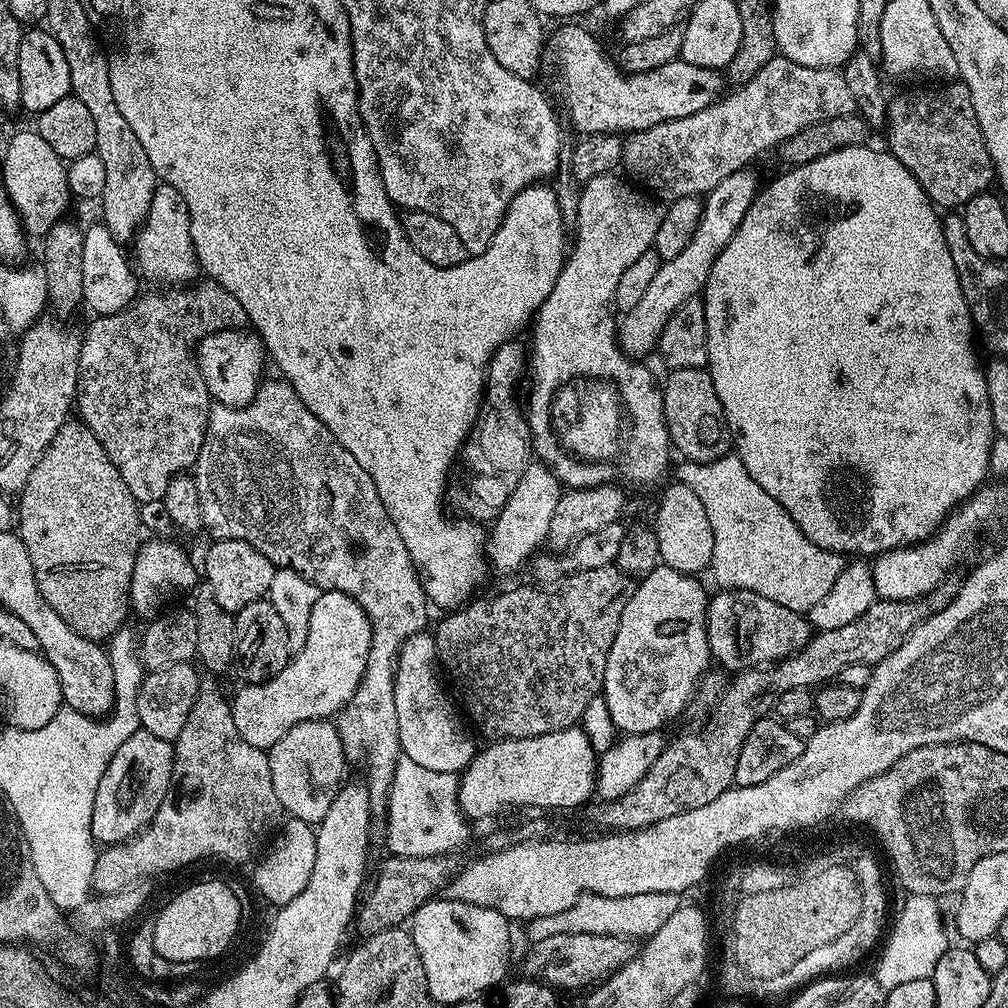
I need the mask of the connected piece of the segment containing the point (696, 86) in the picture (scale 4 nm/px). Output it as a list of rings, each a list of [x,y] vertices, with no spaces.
[[[564,22],[560,29],[556,33],[551,33],[550,36],[550,56],[556,59],[556,72],[560,75],[560,94],[564,98],[564,108],[568,111],[568,116],[572,119],[572,124],[574,127],[580,131],[580,134],[595,134],[597,132],[610,132],[613,134],[631,134],[633,132],[644,131],[648,127],[657,126],[657,124],[662,122],[669,122],[670,119],[685,118],[689,117],[690,114],[696,114],[700,110],[705,110],[706,107],[715,103],[722,96],[724,84],[726,85],[726,80],[723,75],[715,68],[707,68],[706,66],[694,66],[690,62],[681,60],[679,58],[666,62],[666,66],[658,66],[654,70],[649,72],[630,72],[625,75],[622,71],[619,63],[615,59],[612,60],[610,57],[604,53],[604,48],[587,32],[584,28],[579,28],[576,22]]]

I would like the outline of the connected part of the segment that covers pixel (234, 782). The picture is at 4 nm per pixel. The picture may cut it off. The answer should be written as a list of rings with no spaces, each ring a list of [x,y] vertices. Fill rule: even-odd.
[[[212,678],[201,679],[200,692],[190,710],[190,718],[186,718],[182,734],[174,741],[176,765],[172,768],[171,791],[174,800],[176,796],[176,804],[165,802],[158,806],[152,823],[137,836],[105,847],[97,855],[92,875],[92,887],[97,895],[110,894],[110,891],[120,888],[123,883],[136,885],[147,881],[147,876],[160,876],[163,872],[184,868],[203,856],[217,856],[220,860],[248,860],[256,851],[259,853],[277,831],[282,820],[282,809],[278,794],[274,794],[274,778],[270,778],[268,752],[250,746],[242,734],[238,734],[231,703],[226,696],[224,700],[219,686],[208,679]]]

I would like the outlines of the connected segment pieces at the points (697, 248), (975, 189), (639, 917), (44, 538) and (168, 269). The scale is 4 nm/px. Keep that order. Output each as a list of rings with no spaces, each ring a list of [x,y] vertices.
[[[751,167],[739,169],[736,173],[723,178],[718,186],[707,192],[703,197],[700,210],[700,221],[690,238],[686,242],[686,250],[674,258],[663,261],[650,282],[646,295],[638,301],[634,310],[623,313],[618,324],[618,339],[621,348],[633,358],[644,358],[648,351],[655,349],[660,342],[660,335],[674,310],[682,306],[690,298],[700,296],[706,286],[706,278],[710,278],[710,270],[714,270],[714,262],[718,262],[718,254],[726,250],[730,238],[742,226],[742,218],[746,218],[746,210],[754,202],[758,191],[756,176]]]
[[[944,82],[936,88],[920,88],[917,92],[904,92],[888,100],[886,133],[888,132],[887,151],[891,152],[916,181],[932,203],[940,210],[956,210],[970,198],[989,191],[994,184],[992,163],[984,150],[982,130],[974,114],[974,102],[970,102],[968,87],[959,82]]]
[[[655,892],[654,894],[627,895],[626,898],[606,898],[588,893],[580,896],[578,902],[568,912],[557,916],[543,916],[530,922],[530,940],[534,942],[548,938],[552,934],[592,933],[603,936],[623,936],[625,938],[647,938],[656,933],[682,906],[681,895],[677,892]]]
[[[80,420],[65,421],[59,428],[19,493],[18,535],[34,567],[39,593],[58,616],[83,637],[97,642],[107,641],[127,621],[130,582],[142,543],[140,512],[141,505],[136,503],[134,494],[130,494],[122,474],[110,462],[105,448],[87,424]]]
[[[163,182],[157,183],[154,198],[150,202],[150,210],[134,237],[135,244],[135,267],[139,275],[143,279],[145,276],[150,283],[184,286],[197,279],[198,261],[196,247],[191,238],[190,214],[186,210],[186,202],[182,202],[182,194],[178,194],[174,186]]]

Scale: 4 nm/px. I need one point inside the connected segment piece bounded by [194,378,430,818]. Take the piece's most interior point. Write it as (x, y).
(269, 474)

